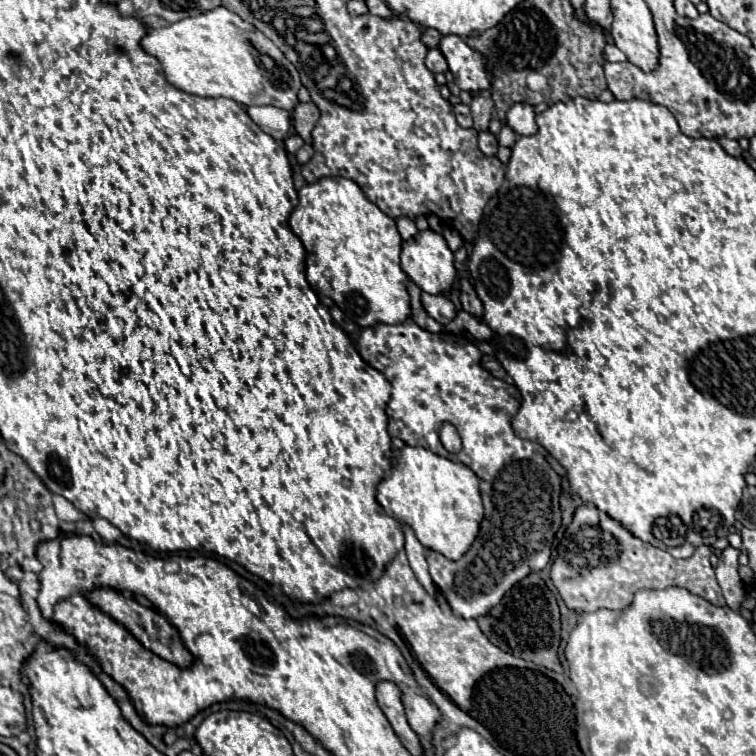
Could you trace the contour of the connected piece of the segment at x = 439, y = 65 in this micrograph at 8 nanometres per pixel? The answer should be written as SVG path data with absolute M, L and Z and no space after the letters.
M438 48L428 50L424 64L426 64L426 68L428 68L430 72L434 72L434 74L448 70L448 64L446 64L446 60L444 60L444 56L442 56L442 52L440 52Z

